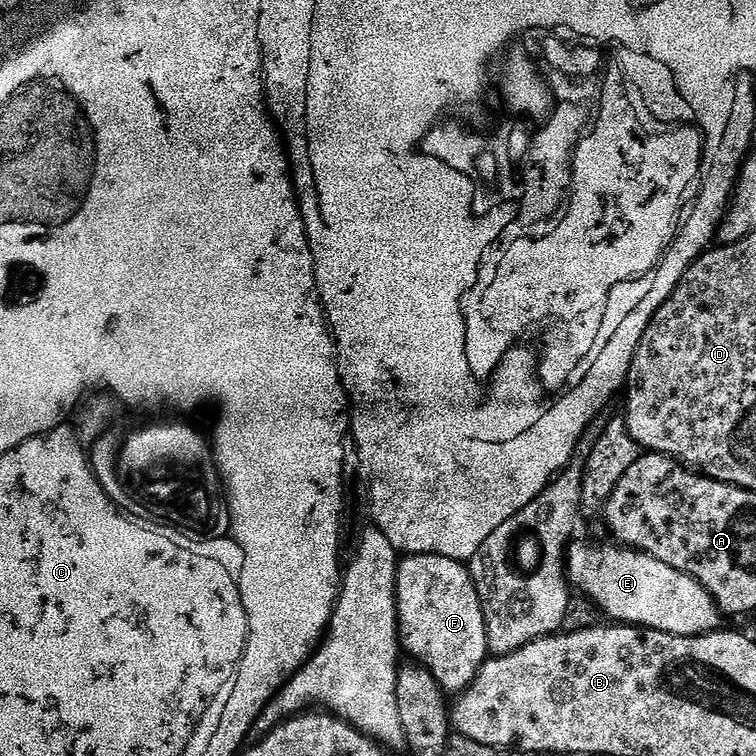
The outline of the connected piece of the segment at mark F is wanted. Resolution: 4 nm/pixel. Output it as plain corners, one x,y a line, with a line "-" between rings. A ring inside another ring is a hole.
404,556
400,560
400,569
396,571
396,609
403,651
407,655
409,652
417,665
428,668
445,693
464,692
490,656
482,602
479,601
469,569
461,561
441,556

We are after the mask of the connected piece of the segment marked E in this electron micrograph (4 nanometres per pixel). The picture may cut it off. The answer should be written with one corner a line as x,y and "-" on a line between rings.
580,540
571,543
567,551
566,557
566,571
570,584
578,591
578,589
586,596
588,596
606,615
610,616
618,624
633,627
649,628
652,631
674,634
678,637
698,637
705,636
707,633
719,631
722,624
722,613
716,604
713,596
702,586
696,579
690,578
689,575
682,574
680,570
674,570
673,567
667,566
666,563
653,556
646,555
644,552
637,552
635,549
621,548
616,544
590,544
588,542
580,542

